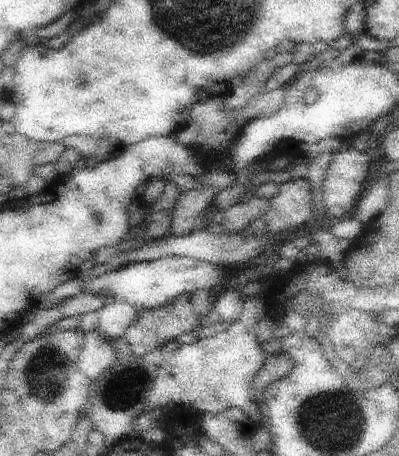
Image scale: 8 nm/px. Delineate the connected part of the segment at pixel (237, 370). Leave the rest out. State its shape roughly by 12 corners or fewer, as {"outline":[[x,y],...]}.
{"outline":[[264,300],[202,340],[164,346],[146,408],[263,424]]}

